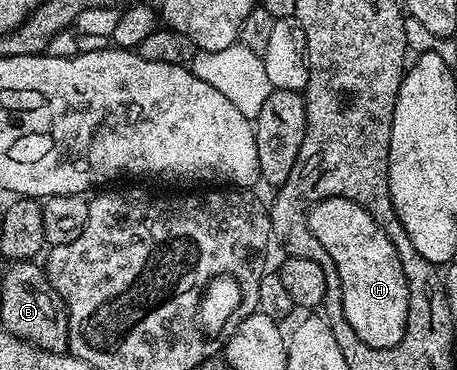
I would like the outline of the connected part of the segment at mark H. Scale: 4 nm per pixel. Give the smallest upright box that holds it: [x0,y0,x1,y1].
[307,195,409,350]

